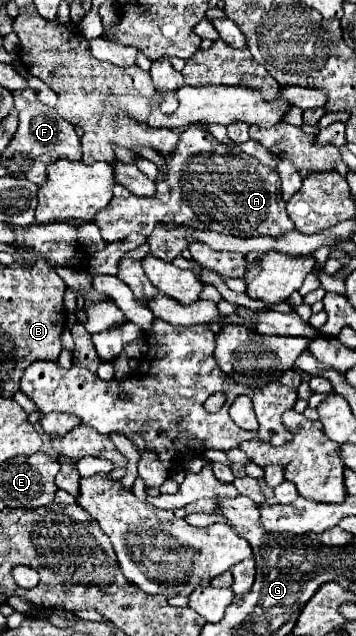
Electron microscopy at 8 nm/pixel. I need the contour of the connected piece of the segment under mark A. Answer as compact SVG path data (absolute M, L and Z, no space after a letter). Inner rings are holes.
M190 125L180 133L174 155L166 159L168 175L166 179L158 175L154 197L136 197L126 187L116 185L114 201L110 201L110 205L96 215L96 225L100 227L104 241L124 241L126 235L134 231L148 237L158 221L170 227L188 225L240 237L282 237L282 233L292 231L294 223L290 221L286 203L280 197L278 173L260 165L250 155L216 143L220 141L214 139L204 127ZM196 143L210 145L196 151Z

